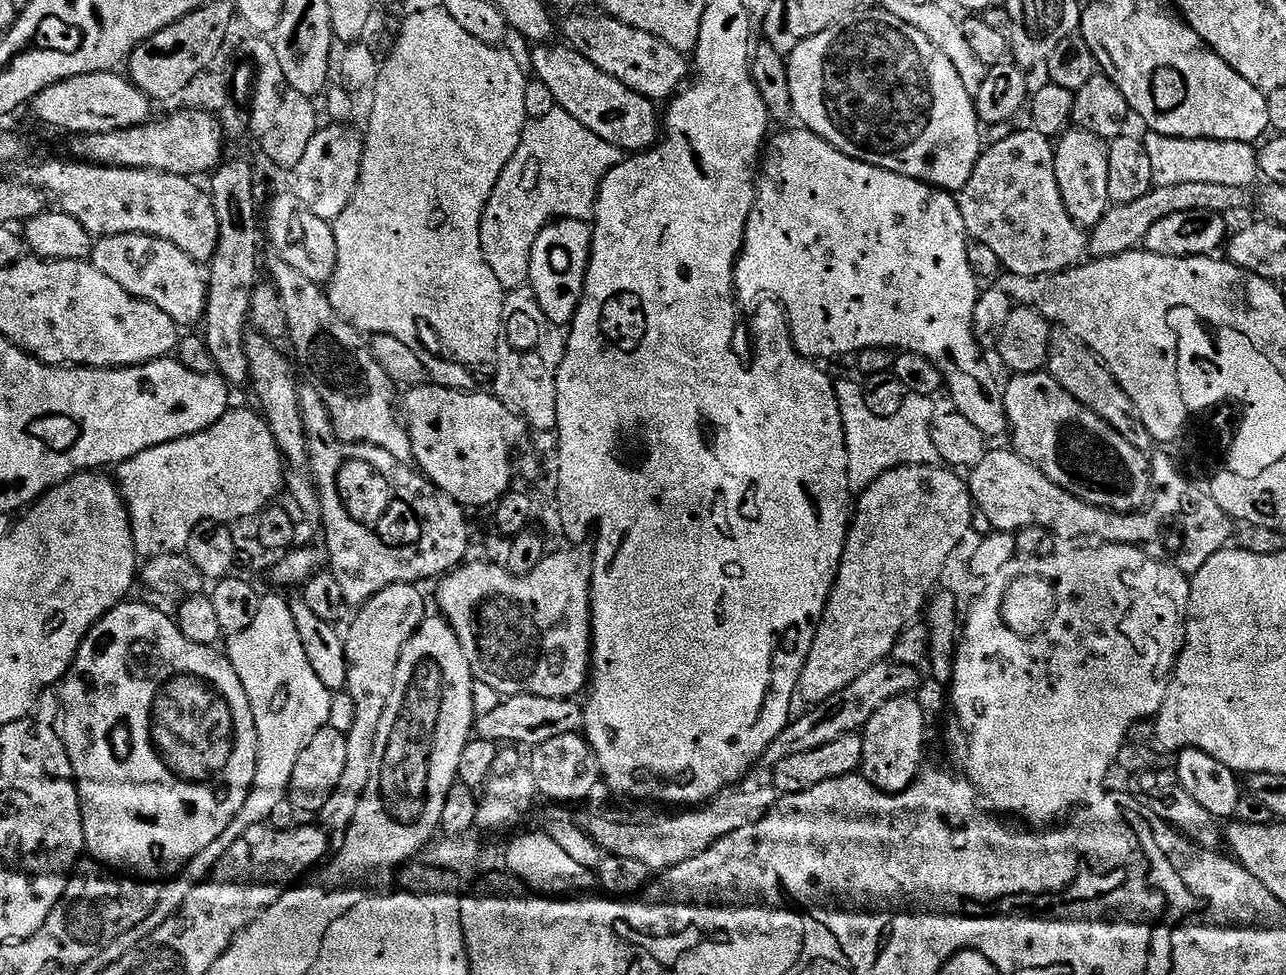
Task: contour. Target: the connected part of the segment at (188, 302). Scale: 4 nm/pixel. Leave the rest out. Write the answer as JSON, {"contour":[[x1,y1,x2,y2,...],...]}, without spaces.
{"contour":[[114,234,101,236,92,245,90,263,106,278,114,278,122,290,139,300,158,306,177,326,199,325,208,309,208,268,190,258,174,244,146,234]]}

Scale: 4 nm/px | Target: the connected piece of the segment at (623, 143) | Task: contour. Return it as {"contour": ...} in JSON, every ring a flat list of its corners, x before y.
{"contour":[[536,46,531,49,533,51,532,68,536,71,537,78,544,83,543,91,560,97,560,102,564,104,566,112,569,112,574,118,578,118,578,122,582,122,582,126,586,126,586,130,598,134,598,138,610,142,615,148,628,154,643,152,653,147,661,139,662,116,661,113,656,113,657,105,653,101,630,90,625,84,618,82,618,78,610,78,610,74,598,70,598,66,594,66,585,56,574,51,571,46,548,47,552,46]]}

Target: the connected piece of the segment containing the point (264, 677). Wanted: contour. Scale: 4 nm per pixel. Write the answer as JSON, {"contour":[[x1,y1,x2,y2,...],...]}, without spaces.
{"contour":[[226,650,228,661,238,670,238,678,242,678,242,686,250,698,250,706,254,710,254,722,258,730,258,762,250,794,246,798,246,806,226,826,226,830,202,854,198,854,188,863,187,868,179,876,169,879,160,889,160,901,154,910,150,924,153,929,160,928,179,913,186,902,186,898,194,889,207,881,208,877,216,870,222,857,228,853,254,826,271,821,271,816,280,808,280,803,288,800,288,787,294,774,294,766,298,766,298,758,302,750,324,728,329,727,332,716,332,692,327,683,321,688,286,688,280,672,272,666,268,652,252,652,252,650]]}

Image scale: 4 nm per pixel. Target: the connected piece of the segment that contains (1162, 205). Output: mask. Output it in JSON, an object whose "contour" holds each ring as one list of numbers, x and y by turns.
{"contour":[[1186,182,1174,186,1156,186,1142,198,1134,202,1116,204,1092,229,1088,236,1088,252,1095,259,1105,260,1137,251,1147,241,1150,230,1162,218,1170,214,1182,214,1194,210,1217,212,1227,217,1231,212,1240,212,1252,204,1253,193,1242,186,1221,186,1215,182]]}

